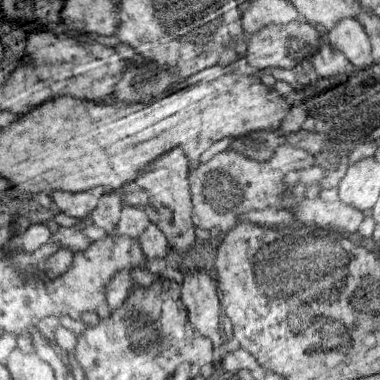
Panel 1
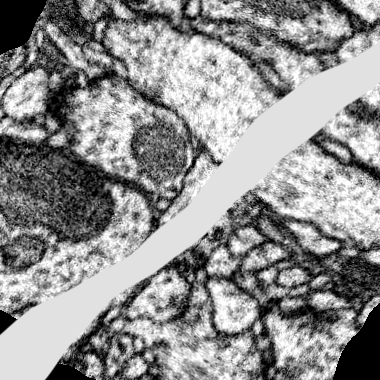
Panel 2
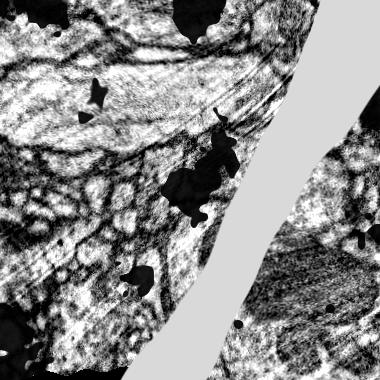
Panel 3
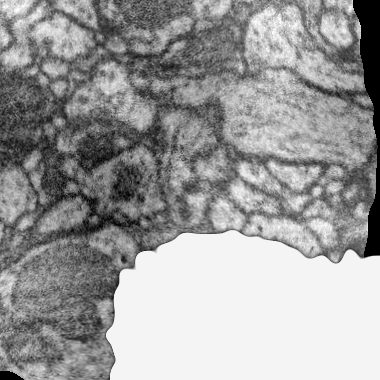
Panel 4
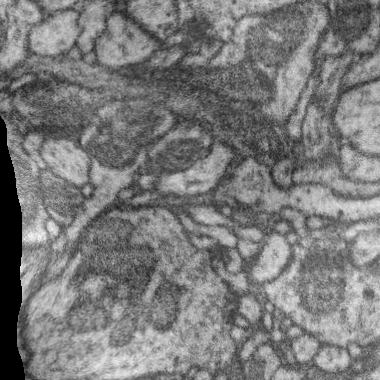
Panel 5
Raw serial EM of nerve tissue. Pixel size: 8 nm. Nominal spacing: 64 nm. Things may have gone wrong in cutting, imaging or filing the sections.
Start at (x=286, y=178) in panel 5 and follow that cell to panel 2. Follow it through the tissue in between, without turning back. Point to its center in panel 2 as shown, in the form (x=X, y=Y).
(x=222, y=264)

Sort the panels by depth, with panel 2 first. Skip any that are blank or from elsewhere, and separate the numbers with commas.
2, 3, 1, 4, 5

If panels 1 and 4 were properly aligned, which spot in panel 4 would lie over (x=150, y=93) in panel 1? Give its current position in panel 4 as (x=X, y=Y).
(x=205, y=62)

